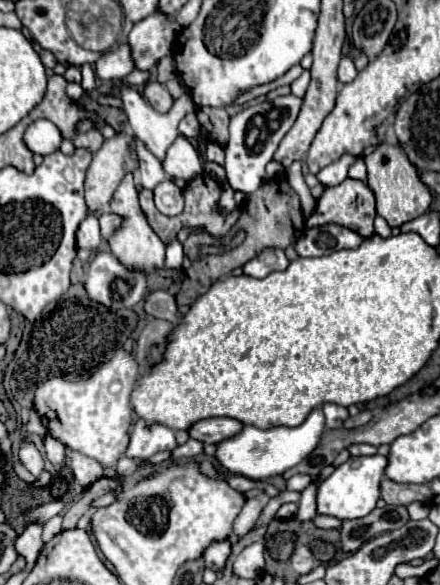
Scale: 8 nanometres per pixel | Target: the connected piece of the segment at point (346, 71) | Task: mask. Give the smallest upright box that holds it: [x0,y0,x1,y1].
[337,56,357,84]

